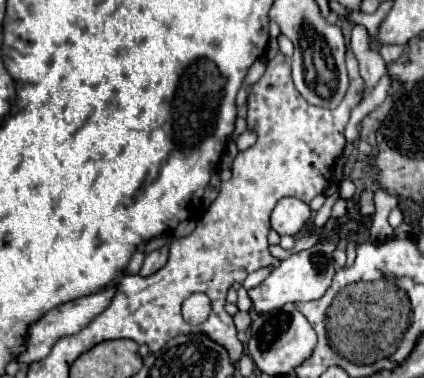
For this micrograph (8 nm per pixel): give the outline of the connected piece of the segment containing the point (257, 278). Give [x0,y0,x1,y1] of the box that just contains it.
[243,266,273,290]

